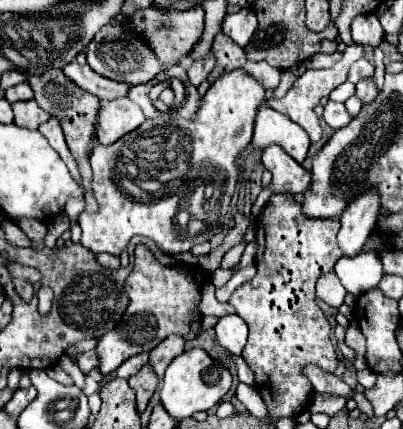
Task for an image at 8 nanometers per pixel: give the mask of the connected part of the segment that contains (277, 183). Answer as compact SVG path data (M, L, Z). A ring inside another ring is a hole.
M271 144L271 146L267 146L267 150L263 150L263 166L267 170L271 170L273 180L257 196L257 200L253 204L255 216L269 202L271 194L301 194L303 190L307 190L307 186L311 182L311 174L301 164L297 164L291 156L287 156L287 152L283 148L279 148L275 144Z

